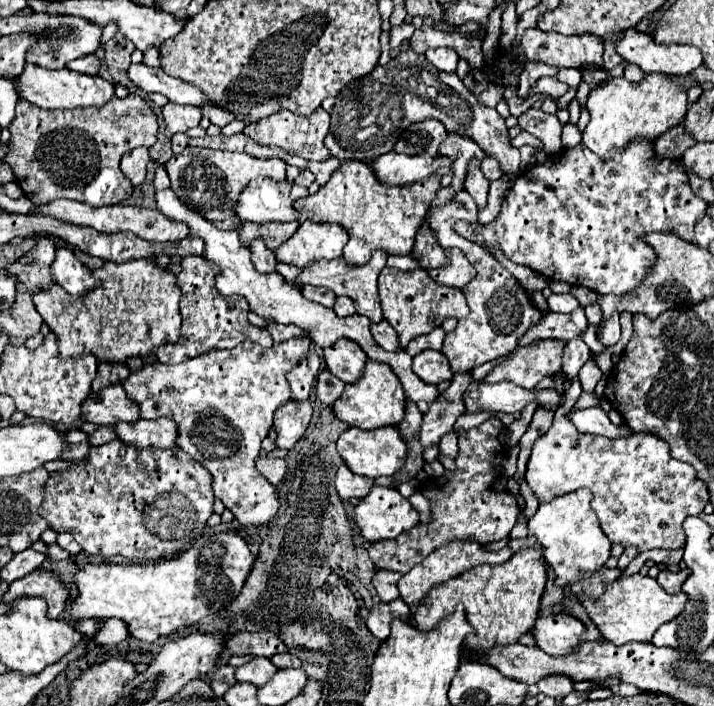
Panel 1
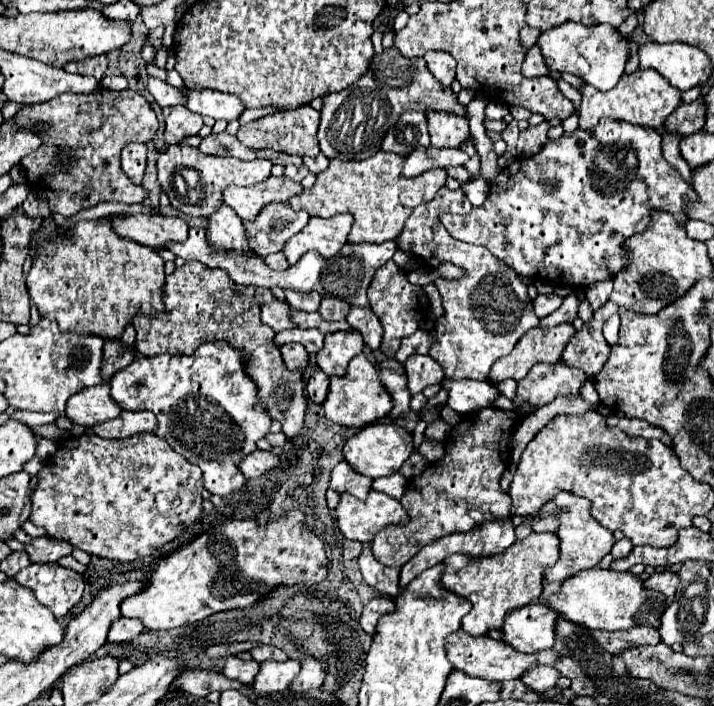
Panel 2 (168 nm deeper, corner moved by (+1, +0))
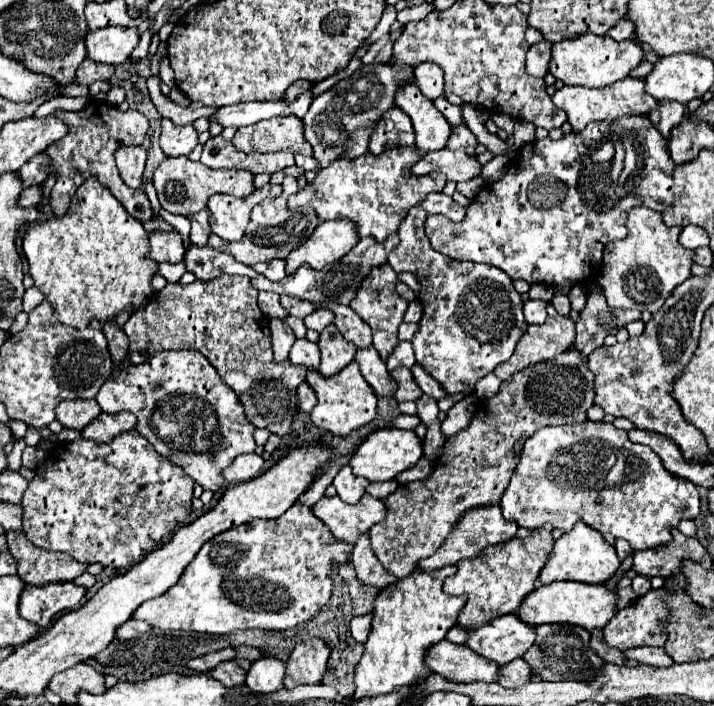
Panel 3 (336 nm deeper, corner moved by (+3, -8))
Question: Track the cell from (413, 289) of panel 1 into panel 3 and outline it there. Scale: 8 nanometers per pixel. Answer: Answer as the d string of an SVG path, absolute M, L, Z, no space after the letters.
M384 264L378 268L372 268L368 278L362 282L360 290L356 292L356 298L350 302L350 308L356 310L356 314L372 328L372 344L378 350L380 358L386 360L388 354L396 348L398 344L398 326L402 322L402 316L408 308L408 302L402 300L396 294L396 272L392 270L392 266Z

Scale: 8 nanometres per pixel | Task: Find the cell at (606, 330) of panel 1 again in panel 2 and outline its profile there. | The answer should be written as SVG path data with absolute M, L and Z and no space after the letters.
M606 302L598 312L594 312L594 318L586 322L584 328L570 338L562 354L562 362L566 366L584 370L586 376L593 379L598 374L598 370L602 370L610 354L610 344L604 342L602 326L616 312L618 312L618 306L614 302Z

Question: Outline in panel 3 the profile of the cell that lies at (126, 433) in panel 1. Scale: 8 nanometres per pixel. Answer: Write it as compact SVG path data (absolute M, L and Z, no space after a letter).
M100 412L100 418L90 422L82 430L82 436L88 440L96 440L96 442L108 442L120 432L132 430L134 424L136 424L136 416L130 412L116 412L116 414Z

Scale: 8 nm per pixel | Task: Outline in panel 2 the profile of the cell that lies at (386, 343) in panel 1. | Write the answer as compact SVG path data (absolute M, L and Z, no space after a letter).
M352 306L350 314L348 314L348 324L362 334L364 342L372 348L378 350L380 342L382 342L382 324L378 322L378 316L370 310L370 308L358 308Z

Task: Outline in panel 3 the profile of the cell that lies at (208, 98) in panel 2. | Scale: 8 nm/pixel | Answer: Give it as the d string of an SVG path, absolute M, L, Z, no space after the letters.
M306 90L294 102L288 102L282 98L280 102L230 104L230 106L222 106L216 112L216 118L224 128L226 126L234 126L234 128L250 126L250 124L274 118L274 116L298 116L298 118L302 118L308 112L312 100L314 100L312 90Z

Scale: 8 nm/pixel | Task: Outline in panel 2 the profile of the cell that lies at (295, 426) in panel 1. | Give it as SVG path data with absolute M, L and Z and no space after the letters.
M186 262L182 268L176 268L168 278L164 286L164 304L166 304L166 314L160 316L144 316L138 314L134 318L134 328L136 328L136 350L144 356L158 356L158 354L174 354L174 356L184 356L192 354L200 344L210 342L210 340L226 340L232 346L244 350L250 354L250 360L246 364L246 372L254 378L258 384L258 398L264 404L266 412L272 416L272 420L278 420L282 424L282 432L288 438L296 438L304 426L304 416L306 416L306 394L304 394L304 382L300 372L290 372L284 362L278 346L272 342L274 330L264 326L260 322L260 306L254 302L254 286L238 286L230 280L226 270L218 268L206 268L200 262Z

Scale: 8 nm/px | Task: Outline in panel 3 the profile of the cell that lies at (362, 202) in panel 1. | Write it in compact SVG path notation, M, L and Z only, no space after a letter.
M394 146L378 156L370 152L362 154L360 158L340 156L340 160L322 168L318 176L294 196L294 202L310 204L320 220L354 220L358 224L360 238L374 236L378 242L384 242L398 230L404 214L422 202L428 192L436 190L436 184L430 180L430 176L412 176L410 168L420 158L422 152L416 146Z

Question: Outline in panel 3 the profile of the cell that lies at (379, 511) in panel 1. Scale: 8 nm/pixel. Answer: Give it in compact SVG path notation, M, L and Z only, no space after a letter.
M364 494L358 504L346 504L338 496L322 496L312 512L330 528L336 538L354 544L356 538L368 532L372 524L384 520L386 506L382 500L370 494Z

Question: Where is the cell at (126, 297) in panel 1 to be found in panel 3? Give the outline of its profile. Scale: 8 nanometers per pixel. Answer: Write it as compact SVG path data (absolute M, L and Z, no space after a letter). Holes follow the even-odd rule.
M90 176L76 190L68 212L62 218L30 224L22 238L30 264L30 276L54 306L54 316L72 328L86 328L92 318L112 320L126 308L138 308L152 296L150 280L158 262L148 258L148 232L132 218L112 192ZM80 240L88 240L80 246ZM146 240L146 246L140 244Z

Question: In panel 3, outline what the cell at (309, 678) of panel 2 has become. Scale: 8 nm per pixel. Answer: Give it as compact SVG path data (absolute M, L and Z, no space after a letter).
M318 638L296 644L286 662L284 686L294 688L298 684L320 684L326 672L328 656L328 644Z

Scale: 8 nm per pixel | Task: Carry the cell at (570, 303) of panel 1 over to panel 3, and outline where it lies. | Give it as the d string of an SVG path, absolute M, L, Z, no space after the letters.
M528 300L524 302L524 318L528 324L542 324L546 320L546 302L544 300Z

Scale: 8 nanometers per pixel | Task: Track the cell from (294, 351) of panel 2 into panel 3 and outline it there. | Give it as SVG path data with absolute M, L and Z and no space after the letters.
M270 318L268 320L270 328L270 338L272 338L272 348L274 348L274 358L276 362L282 362L288 358L288 352L296 340L294 332L288 328L286 320L282 318Z

